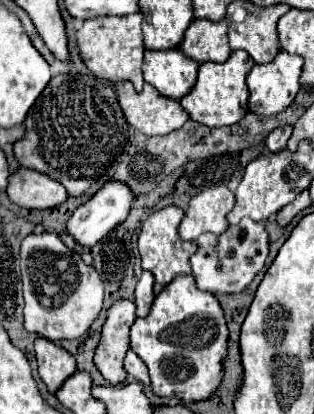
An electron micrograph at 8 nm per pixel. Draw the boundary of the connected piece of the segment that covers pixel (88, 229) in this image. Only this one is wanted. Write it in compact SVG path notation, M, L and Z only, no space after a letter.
M105 182L103 188L91 196L91 200L77 206L77 210L67 220L67 232L79 246L95 246L99 240L103 240L111 230L115 230L129 214L133 202L131 190L121 182Z

